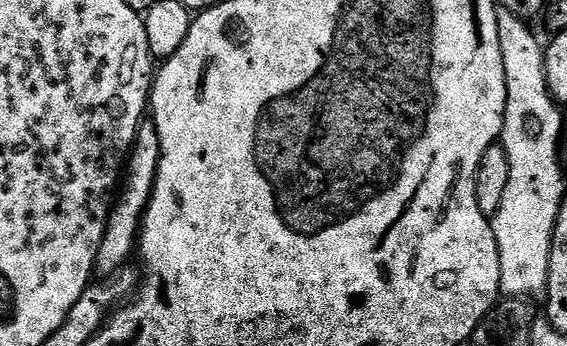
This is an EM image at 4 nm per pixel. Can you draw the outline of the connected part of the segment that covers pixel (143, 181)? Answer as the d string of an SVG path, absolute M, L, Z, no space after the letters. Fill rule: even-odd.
M143 122L138 128L138 135L134 139L134 147L130 150L130 157L124 168L124 178L120 183L120 190L114 200L114 206L110 208L110 220L104 233L104 241L100 245L97 270L102 273L113 273L119 267L127 266L130 254L135 254L136 244L140 239L142 214L150 200L150 194L154 188L154 178L158 172L160 159L160 137L156 133L153 122Z

